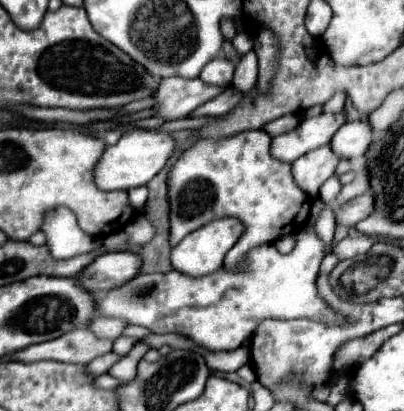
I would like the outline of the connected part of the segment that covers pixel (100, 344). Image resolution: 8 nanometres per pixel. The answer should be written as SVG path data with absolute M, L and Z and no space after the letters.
M75 328L55 340L33 344L21 352L17 352L17 360L33 362L33 360L59 360L67 364L87 364L105 352L111 352L113 340L95 338L85 328Z

